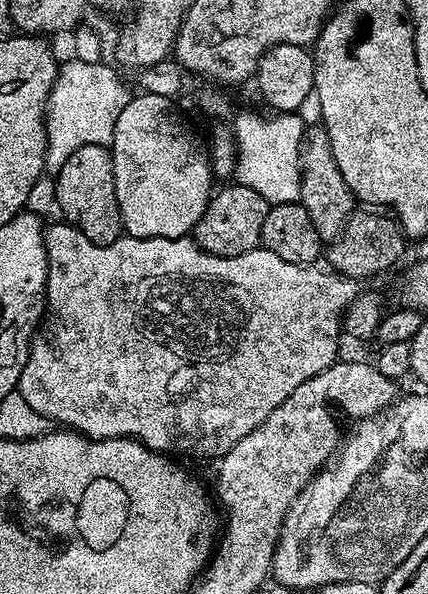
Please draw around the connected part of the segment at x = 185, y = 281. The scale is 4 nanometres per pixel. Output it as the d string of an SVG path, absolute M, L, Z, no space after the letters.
M58 220L46 227L43 235L43 243L47 249L47 305L41 323L41 328L36 330L34 338L31 339L31 351L27 357L25 368L19 377L18 391L21 396L25 396L25 400L29 400L29 408L33 408L35 412L41 412L41 416L45 416L48 420L55 424L62 424L67 428L74 428L78 433L85 434L89 438L96 440L101 438L135 438L141 444L145 444L151 450L166 452L168 455L178 455L178 450L184 450L187 454L203 453L205 457L218 460L223 457L225 452L229 452L229 448L233 448L233 444L237 444L237 440L241 440L241 436L249 436L249 432L253 432L253 428L257 428L257 424L261 424L265 420L265 416L269 416L269 412L273 412L273 408L277 408L277 404L281 404L281 400L285 400L293 392L293 388L301 388L301 384L305 384L305 380L309 380L313 376L317 376L321 372L325 372L325 368L329 368L340 357L339 354L339 334L341 335L341 323L347 309L353 304L353 300L361 293L361 286L354 278L344 278L342 274L336 274L330 269L322 268L312 264L309 266L298 266L297 264L289 264L289 260L281 260L281 256L277 256L273 252L262 248L256 248L245 252L241 256L233 256L226 258L225 256L213 256L205 253L195 242L194 237L185 238L133 238L130 236L120 236L113 244L108 246L98 246L89 241L82 232L71 225L66 220Z

